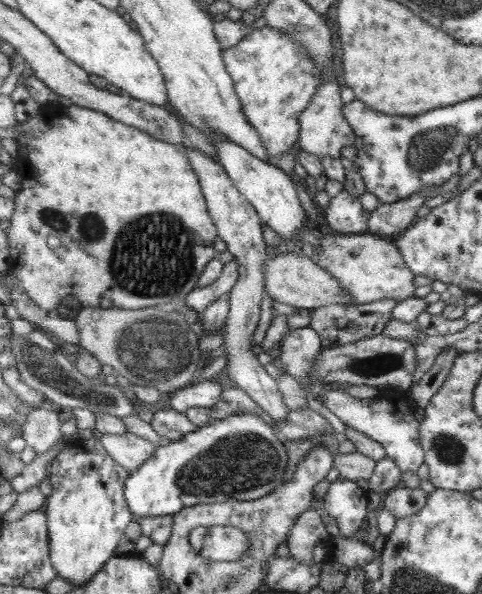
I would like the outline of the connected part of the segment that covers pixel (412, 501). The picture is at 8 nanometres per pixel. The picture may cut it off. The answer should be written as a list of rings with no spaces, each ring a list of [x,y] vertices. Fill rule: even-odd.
[[[402,485],[386,493],[381,506],[390,511],[397,519],[419,513],[425,503],[425,493],[421,488],[408,489]]]

